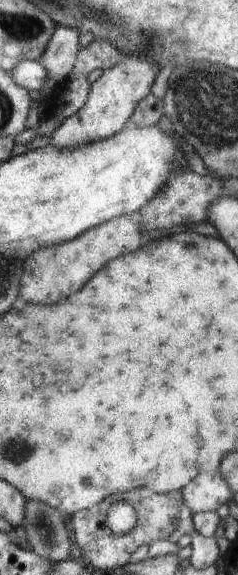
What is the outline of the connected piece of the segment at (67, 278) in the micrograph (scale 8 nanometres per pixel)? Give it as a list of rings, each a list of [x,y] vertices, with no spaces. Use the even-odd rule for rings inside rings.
[[[129,214],[117,216],[103,224],[97,224],[89,231],[83,232],[78,238],[39,248],[31,252],[23,262],[24,275],[21,276],[21,298],[31,304],[47,304],[53,306],[59,300],[65,300],[87,284],[93,274],[103,268],[111,258],[133,252],[139,248],[139,230],[131,222]]]

